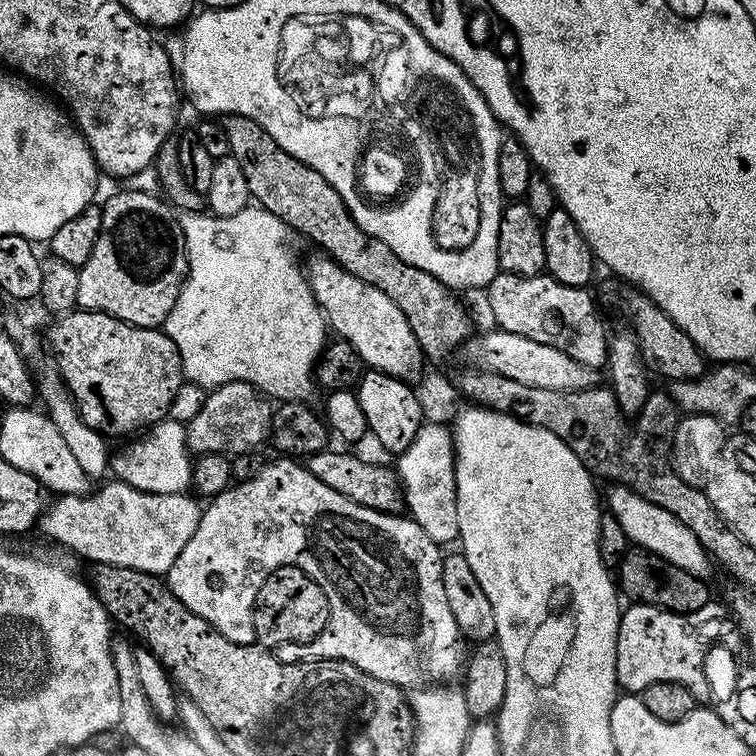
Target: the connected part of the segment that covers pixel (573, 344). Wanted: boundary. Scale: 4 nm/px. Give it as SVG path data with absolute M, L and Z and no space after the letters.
M501 271L486 289L488 308L499 331L534 338L534 342L554 346L569 353L570 358L600 370L608 363L610 332L604 329L604 320L596 313L597 301L590 293L588 288L566 286L547 274L519 276Z

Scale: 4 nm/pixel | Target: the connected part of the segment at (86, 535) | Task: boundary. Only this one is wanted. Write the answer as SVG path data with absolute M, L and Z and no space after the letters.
M111 482L105 488L100 488L96 492L96 497L91 500L91 495L81 494L79 496L66 496L63 494L55 497L56 501L49 503L45 507L39 521L39 531L44 531L46 535L52 540L57 540L64 548L69 548L72 552L77 552L80 556L85 556L88 562L92 564L113 564L114 566L122 566L130 570L138 570L139 572L149 572L152 576L163 577L170 570L170 566L174 566L174 558L178 558L178 554L182 554L182 550L186 547L186 542L190 542L190 538L194 538L194 530L198 530L198 522L200 521L200 514L202 511L201 505L196 505L197 501L191 495L179 492L178 494L150 494L138 490L129 484L122 484L119 482Z

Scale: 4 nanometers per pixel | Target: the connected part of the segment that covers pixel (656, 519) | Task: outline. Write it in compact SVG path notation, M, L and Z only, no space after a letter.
M612 486L609 489L608 500L606 496L607 511L614 518L618 518L618 526L626 530L629 541L635 547L642 548L645 552L653 552L658 558L690 574L701 578L707 577L708 564L710 565L708 551L701 546L698 538L694 538L694 534L690 534L687 526L682 526L682 522L678 522L678 518L670 514L670 510L662 506L654 506L654 502L646 502L646 498L639 496L633 488Z

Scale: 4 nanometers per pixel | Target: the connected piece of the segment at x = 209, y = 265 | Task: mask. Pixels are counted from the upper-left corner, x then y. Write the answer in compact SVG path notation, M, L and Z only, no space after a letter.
M249 206L233 216L213 216L211 214L188 214L183 217L182 227L184 230L184 245L188 251L188 277L184 279L182 290L174 302L174 310L166 318L162 325L162 331L178 346L178 354L182 358L185 377L191 383L199 384L205 390L220 387L222 384L229 384L235 380L241 380L247 384L253 384L260 389L265 397L276 402L285 400L298 400L301 402L311 401L312 388L314 389L314 373L316 362L320 359L321 352L326 347L324 332L329 331L328 322L324 319L324 311L318 306L318 302L312 293L312 286L302 264L296 261L296 252L292 249L293 233L288 224L282 222L282 218L274 218L270 210L259 206Z

